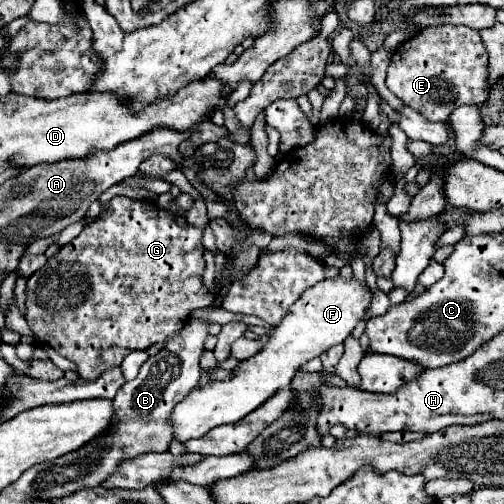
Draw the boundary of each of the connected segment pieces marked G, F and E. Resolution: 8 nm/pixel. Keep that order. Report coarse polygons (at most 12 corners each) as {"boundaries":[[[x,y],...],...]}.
{"boundaries":[[[113,198],[27,280],[89,382],[213,302],[201,228]],[[355,278],[303,292],[229,380],[193,388],[173,440],[233,424],[341,344],[371,304]],[[433,26],[405,40],[387,88],[427,120],[489,88],[477,30]]]}

